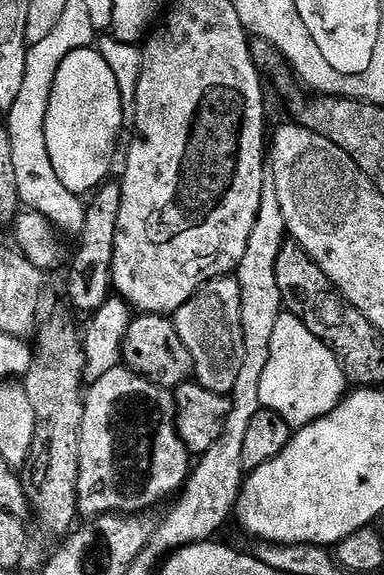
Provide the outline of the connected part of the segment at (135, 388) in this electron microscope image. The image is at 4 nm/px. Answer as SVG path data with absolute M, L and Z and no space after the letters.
M126 368L105 372L101 380L90 385L83 400L81 424L81 464L77 478L80 515L93 519L101 514L150 511L150 506L178 495L192 469L193 455L185 448L179 435L175 423L175 396L170 389L156 386L154 382Z

